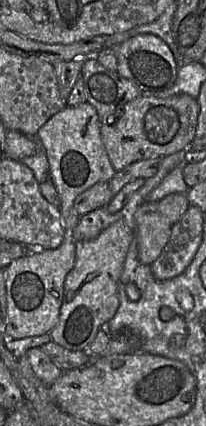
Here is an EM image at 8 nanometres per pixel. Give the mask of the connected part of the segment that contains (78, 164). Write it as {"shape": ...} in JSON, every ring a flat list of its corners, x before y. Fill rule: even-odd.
{"shape":[[84,102,75,107,66,106,49,118,36,135,47,155,50,180,59,194,62,222,69,234,80,219,74,209,76,197,96,183,109,182,116,173,102,142,100,125,96,109]]}

